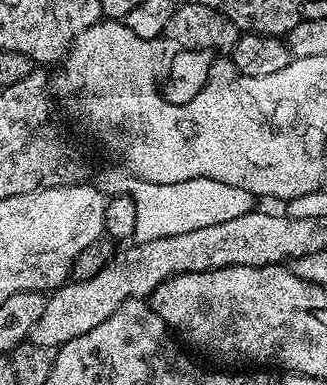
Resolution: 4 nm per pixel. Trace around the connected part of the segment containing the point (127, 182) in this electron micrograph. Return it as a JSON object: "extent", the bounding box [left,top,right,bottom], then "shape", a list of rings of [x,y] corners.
{"extent":[92,164,256,242],"shape":[[[110,164],[107,170],[100,171],[92,178],[92,185],[107,196],[126,194],[136,204],[134,242],[160,240],[164,236],[176,236],[180,232],[208,228],[210,224],[224,224],[224,220],[244,216],[256,206],[255,195],[232,184],[220,184],[220,180],[197,178],[184,180],[180,184],[152,184],[152,180],[135,178],[133,174],[114,164]]]}

